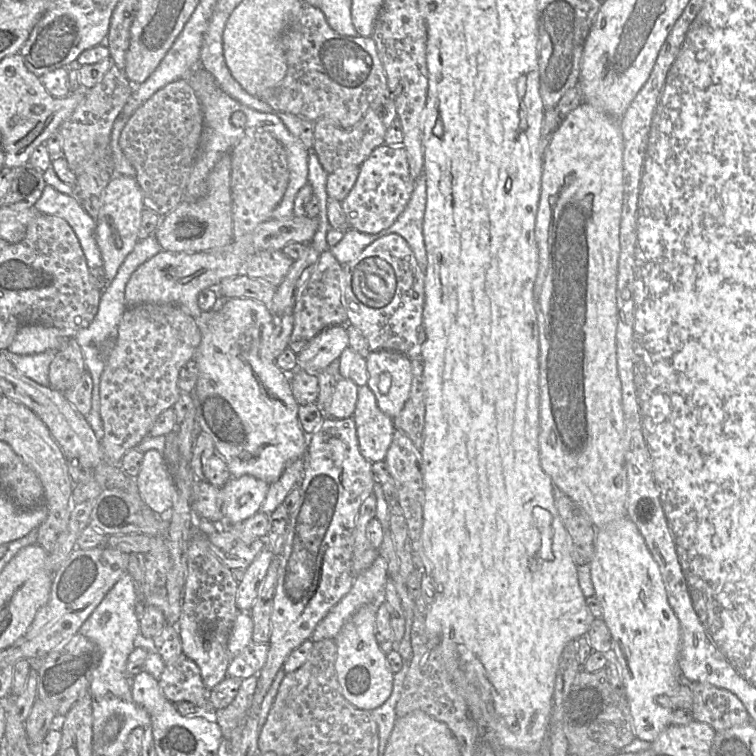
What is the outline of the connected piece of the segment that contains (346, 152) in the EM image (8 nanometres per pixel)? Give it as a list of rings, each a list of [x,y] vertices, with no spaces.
[[[387,89],[376,97],[363,117],[350,128],[343,128],[335,121],[325,117],[316,120],[314,122],[312,149],[314,149],[319,162],[328,174],[343,167],[360,166],[374,149],[385,143],[386,132],[396,118],[395,102]]]

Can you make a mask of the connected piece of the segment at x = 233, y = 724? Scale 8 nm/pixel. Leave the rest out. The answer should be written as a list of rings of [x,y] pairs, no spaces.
[[[260,672],[247,679],[242,679],[239,691],[230,705],[215,711],[217,724],[222,730],[223,738],[229,738],[232,731],[242,724],[251,706],[259,681]]]

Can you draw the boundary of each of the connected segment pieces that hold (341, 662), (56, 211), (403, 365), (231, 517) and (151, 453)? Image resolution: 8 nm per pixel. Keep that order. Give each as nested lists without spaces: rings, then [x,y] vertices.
[[[384,595],[360,607],[335,638],[335,670],[341,693],[348,702],[361,710],[371,711],[378,708],[390,697],[393,690],[394,673],[389,667],[387,654],[381,650],[375,637],[376,616],[383,603]]]
[[[46,185],[34,208],[42,214],[55,215],[69,223],[79,239],[89,269],[103,265],[95,239],[96,220],[87,213],[76,196],[63,194]]]
[[[391,350],[370,351],[366,357],[368,373],[367,386],[374,393],[380,410],[391,418],[395,418],[408,400],[413,374],[412,360],[400,352]]]
[[[243,475],[241,477],[231,477],[228,482],[220,488],[221,511],[223,514],[223,519],[221,522],[213,523],[218,524],[220,528],[228,528],[245,519],[252,517],[261,510],[261,506],[265,500],[268,487],[268,483],[250,475]]]
[[[155,449],[144,452],[135,482],[140,498],[154,513],[163,514],[172,508],[176,486],[162,453]]]

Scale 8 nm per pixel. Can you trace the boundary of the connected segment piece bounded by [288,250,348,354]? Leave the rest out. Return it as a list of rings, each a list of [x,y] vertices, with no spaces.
[[[330,250],[323,251],[308,282],[297,297],[292,310],[293,331],[288,348],[298,354],[315,336],[334,325],[346,325],[348,316],[344,306],[343,265]]]

